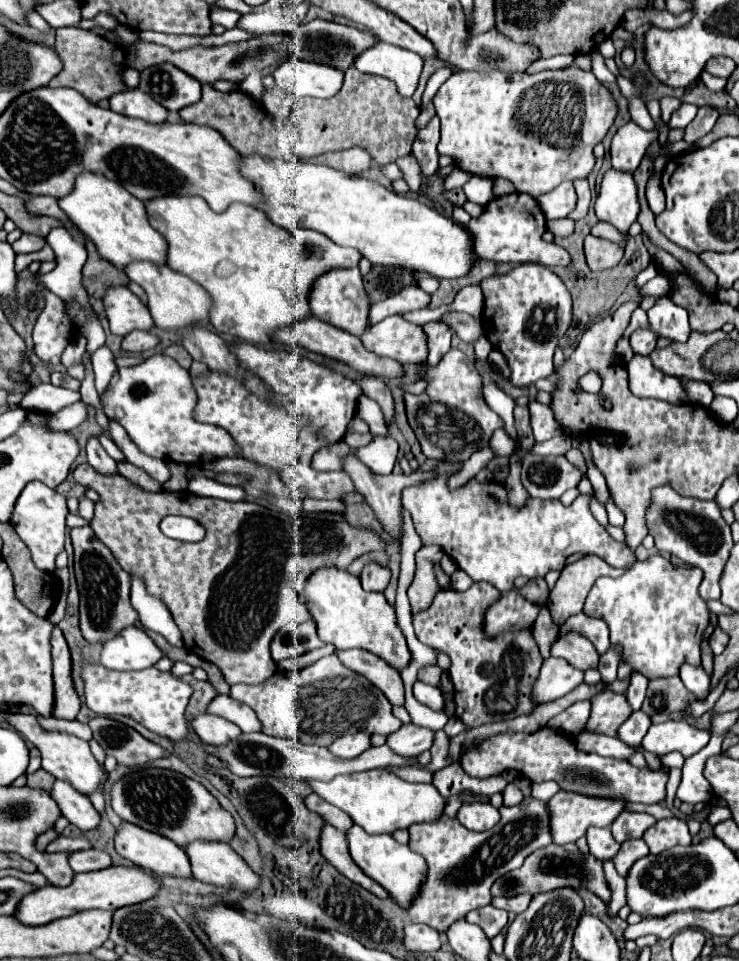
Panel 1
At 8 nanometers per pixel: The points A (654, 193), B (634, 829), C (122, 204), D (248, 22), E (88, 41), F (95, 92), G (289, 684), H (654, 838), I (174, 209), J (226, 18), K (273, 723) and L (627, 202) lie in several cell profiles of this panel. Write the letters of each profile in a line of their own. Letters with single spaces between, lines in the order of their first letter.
A
B
C
D
E F
G K
H
I
J
L

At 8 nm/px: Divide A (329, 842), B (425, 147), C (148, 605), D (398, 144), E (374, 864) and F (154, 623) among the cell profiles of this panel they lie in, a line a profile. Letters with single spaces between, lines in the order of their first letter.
A
B
C F
D
E

